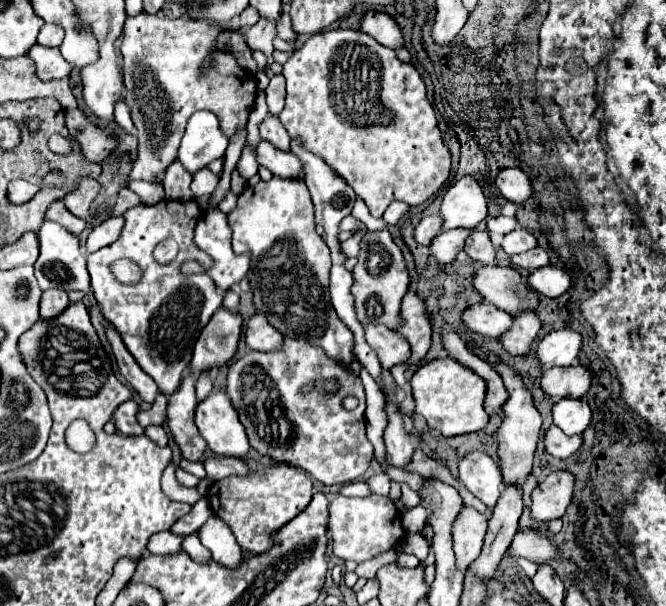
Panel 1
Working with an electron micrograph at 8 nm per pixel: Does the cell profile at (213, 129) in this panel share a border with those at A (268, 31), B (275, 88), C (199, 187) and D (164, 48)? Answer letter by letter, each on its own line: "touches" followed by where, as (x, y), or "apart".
A: apart
B: apart
C: touches (199, 169)
D: touches (191, 116)

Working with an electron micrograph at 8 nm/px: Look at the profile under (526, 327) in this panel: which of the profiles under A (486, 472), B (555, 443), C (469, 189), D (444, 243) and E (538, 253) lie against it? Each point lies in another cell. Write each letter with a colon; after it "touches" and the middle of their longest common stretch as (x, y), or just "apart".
A: apart
B: apart
C: apart
D: apart
E: apart

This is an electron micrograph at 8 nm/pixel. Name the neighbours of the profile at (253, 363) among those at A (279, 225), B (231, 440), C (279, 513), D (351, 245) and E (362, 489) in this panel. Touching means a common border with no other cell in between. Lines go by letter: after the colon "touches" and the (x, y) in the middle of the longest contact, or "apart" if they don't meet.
A: touches (322, 350)
B: touches (238, 417)
C: touches (297, 467)
D: apart
E: touches (349, 482)

